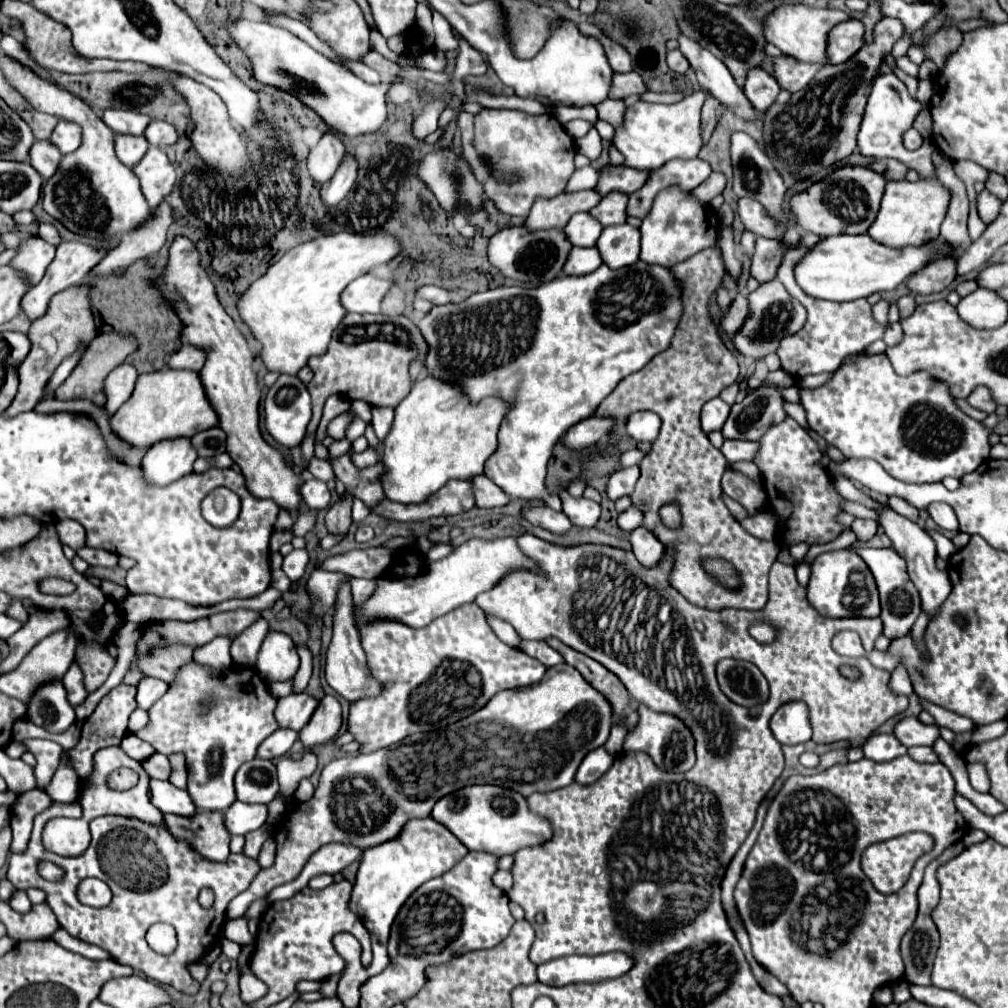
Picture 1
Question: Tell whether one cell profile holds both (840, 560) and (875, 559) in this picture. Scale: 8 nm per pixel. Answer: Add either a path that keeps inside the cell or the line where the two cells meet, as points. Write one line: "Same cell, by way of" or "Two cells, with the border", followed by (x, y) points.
Two cells, with the border (850, 548), (866, 562), (874, 576), (881, 603), (880, 616)

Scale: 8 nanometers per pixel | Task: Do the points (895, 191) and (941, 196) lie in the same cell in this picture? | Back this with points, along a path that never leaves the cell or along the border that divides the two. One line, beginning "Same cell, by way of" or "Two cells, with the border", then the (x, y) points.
Same cell, by way of (918, 189)

